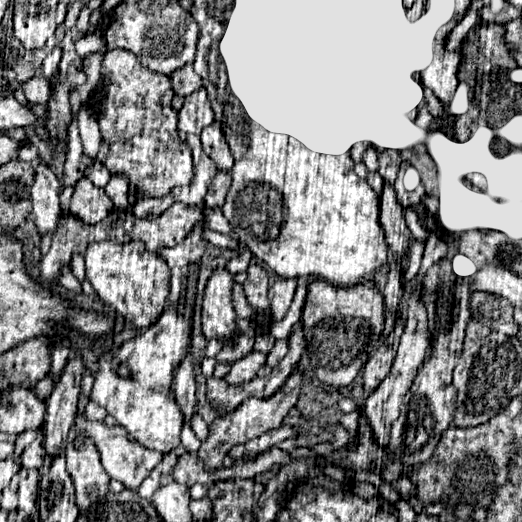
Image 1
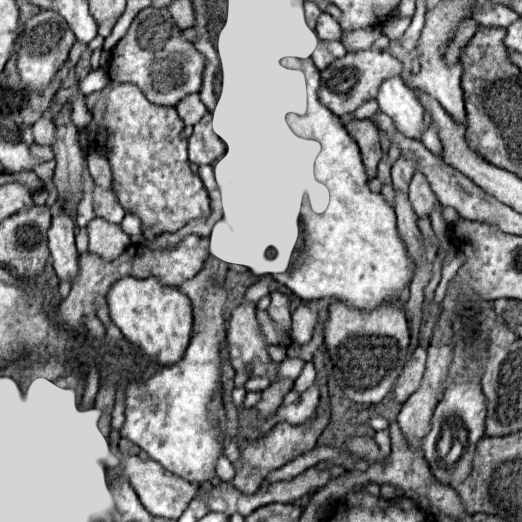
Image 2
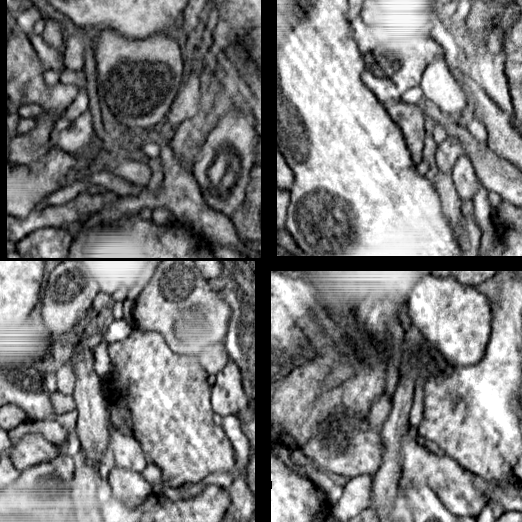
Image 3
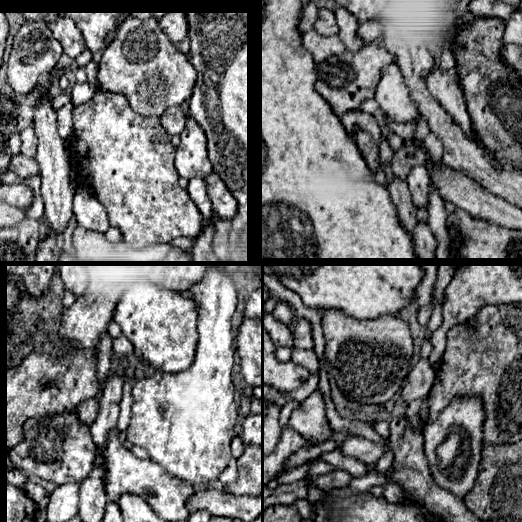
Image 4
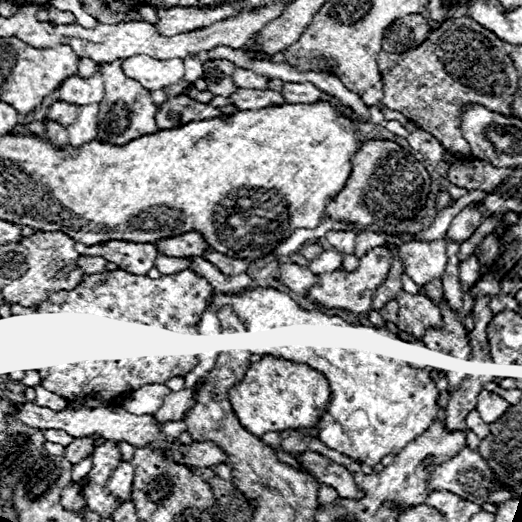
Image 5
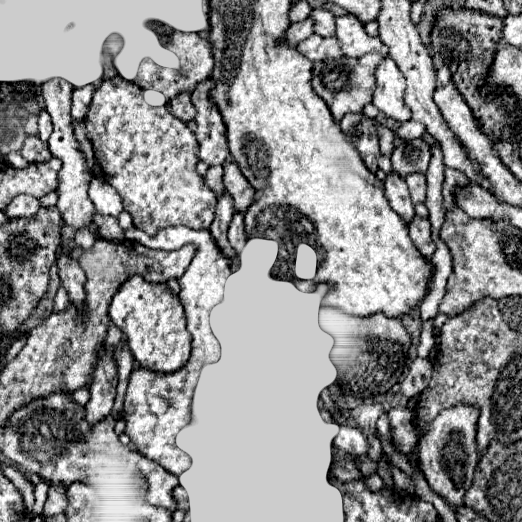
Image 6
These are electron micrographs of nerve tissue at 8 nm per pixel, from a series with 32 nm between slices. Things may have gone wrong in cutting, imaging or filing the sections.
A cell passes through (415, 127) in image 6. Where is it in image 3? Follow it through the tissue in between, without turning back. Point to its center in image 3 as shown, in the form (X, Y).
(432, 111)

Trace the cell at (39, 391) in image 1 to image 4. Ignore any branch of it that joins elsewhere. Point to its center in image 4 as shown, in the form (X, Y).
(87, 414)

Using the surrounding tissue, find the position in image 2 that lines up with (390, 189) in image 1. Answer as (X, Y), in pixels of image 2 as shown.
(405, 203)

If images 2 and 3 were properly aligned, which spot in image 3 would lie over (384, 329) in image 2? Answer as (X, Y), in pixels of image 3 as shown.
(157, 55)

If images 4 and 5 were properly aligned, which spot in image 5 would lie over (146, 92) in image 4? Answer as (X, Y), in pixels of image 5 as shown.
(56, 274)

